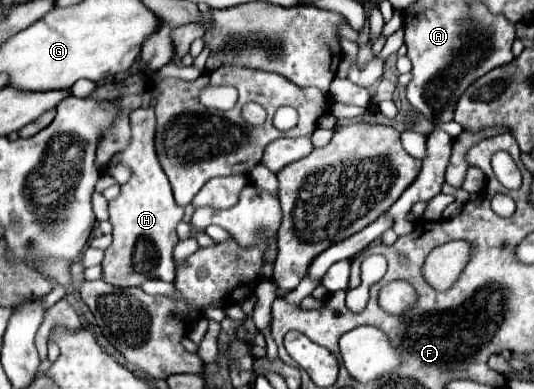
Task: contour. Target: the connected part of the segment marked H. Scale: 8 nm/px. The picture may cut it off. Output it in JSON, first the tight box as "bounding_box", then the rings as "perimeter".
{"bounding_box":[103,108,183,288],"perimeter":[[[151,108],[131,112],[133,140],[121,154],[121,162],[129,164],[133,176],[121,186],[119,198],[109,202],[109,220],[113,224],[113,244],[105,250],[103,280],[125,288],[139,286],[145,280],[175,280],[173,248],[179,242],[177,224],[183,218],[183,208],[175,204],[171,184],[157,162],[155,152],[155,114]]]}

